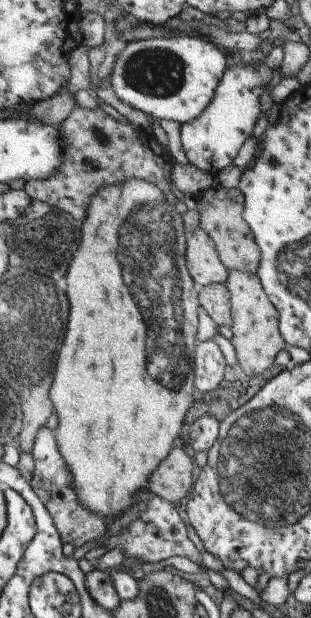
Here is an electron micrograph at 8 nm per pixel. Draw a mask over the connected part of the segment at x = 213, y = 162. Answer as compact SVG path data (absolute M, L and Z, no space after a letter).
M257 58L256 63L240 63L228 68L223 75L222 81L214 94L213 101L206 106L205 110L193 121L189 121L180 124L180 134L182 148L189 160L195 166L202 168L204 171L210 172L214 175L220 173L224 168L231 166L235 156L239 154L239 150L243 148L243 144L253 136L253 130L257 126L257 120L263 116L261 113L261 96L267 95L273 92L271 88L271 82L275 78L275 71L277 69L271 69L267 64L264 64L261 58Z

